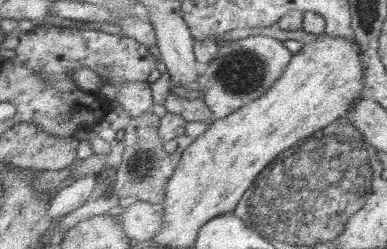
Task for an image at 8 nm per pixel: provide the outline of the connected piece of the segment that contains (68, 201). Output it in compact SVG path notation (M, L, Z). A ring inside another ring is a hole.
M86 177L86 179L72 182L69 186L57 191L48 208L48 215L52 219L61 215L66 216L82 207L90 199L92 191L96 189L96 183L95 177Z

